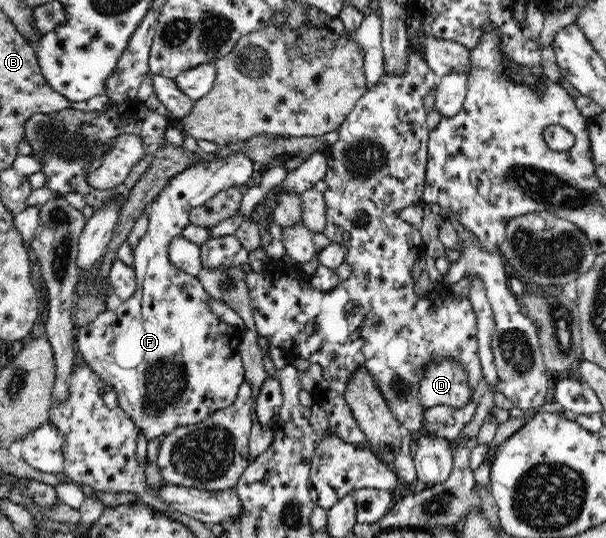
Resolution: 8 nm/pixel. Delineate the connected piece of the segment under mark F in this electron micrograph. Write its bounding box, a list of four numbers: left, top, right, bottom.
[76,154,259,443]

